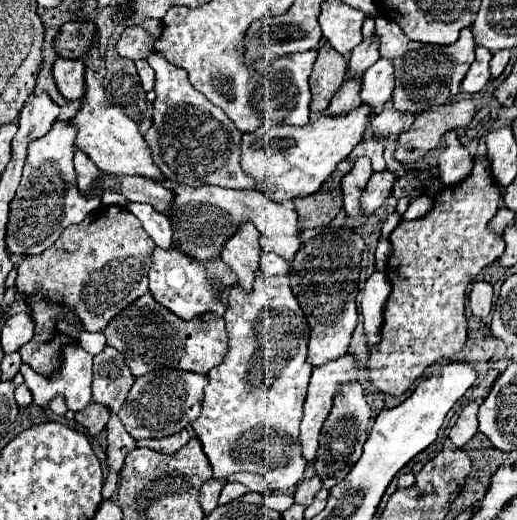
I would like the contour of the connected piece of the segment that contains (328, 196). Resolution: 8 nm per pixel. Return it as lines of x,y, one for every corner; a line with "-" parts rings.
353,159
341,161
315,195
293,201
299,215
299,231
329,225
331,219
343,209
341,179
351,171
351,165
353,165

